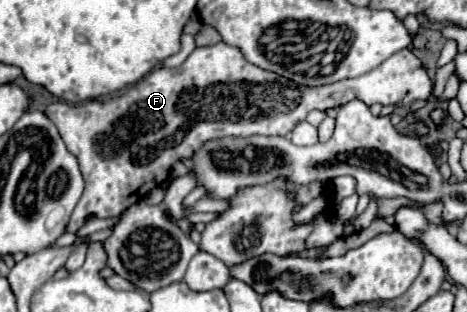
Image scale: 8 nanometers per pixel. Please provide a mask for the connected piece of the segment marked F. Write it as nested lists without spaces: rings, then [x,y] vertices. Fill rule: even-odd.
[[[218,43],[220,47],[196,47],[188,59],[176,67],[166,69],[158,67],[152,69],[142,77],[140,83],[132,85],[122,95],[110,97],[108,101],[94,99],[84,101],[80,105],[70,103],[52,103],[46,107],[48,119],[60,129],[60,135],[72,155],[78,157],[80,171],[84,175],[86,187],[84,193],[72,211],[72,217],[66,225],[66,229],[80,229],[86,221],[86,215],[96,215],[100,219],[104,217],[118,217],[128,209],[132,203],[138,203],[138,197],[146,197],[154,187],[162,185],[166,181],[166,175],[170,167],[180,159],[190,159],[198,147],[202,147],[204,141],[216,139],[216,137],[250,137],[250,135],[286,135],[290,133],[312,109],[328,111],[332,107],[342,107],[352,99],[360,99],[366,105],[408,105],[410,101],[428,99],[430,97],[430,81],[422,67],[422,63],[416,59],[416,55],[410,49],[402,49],[388,57],[382,65],[368,71],[366,75],[344,79],[332,85],[324,87],[302,87],[296,85],[290,79],[284,79],[272,71],[264,71],[244,59],[238,47]]]

